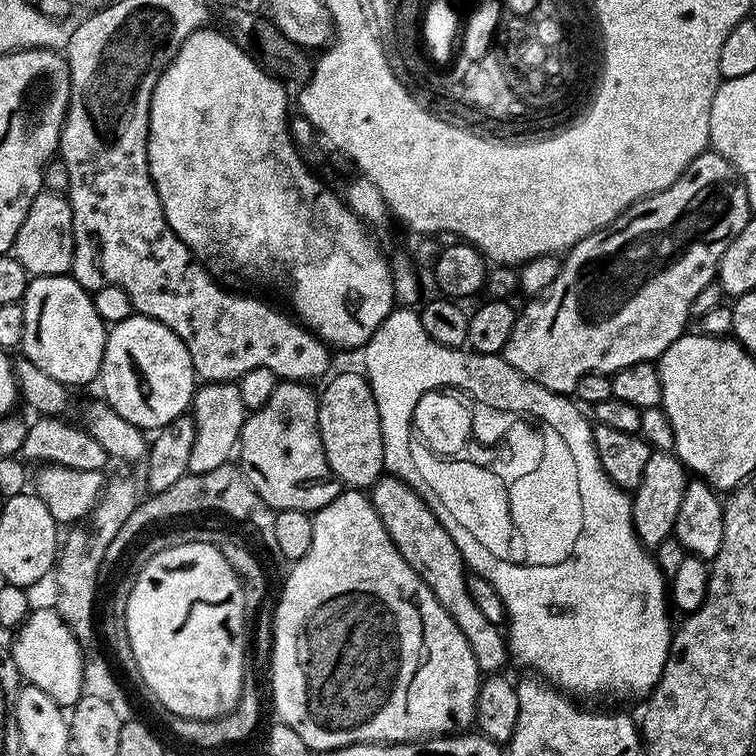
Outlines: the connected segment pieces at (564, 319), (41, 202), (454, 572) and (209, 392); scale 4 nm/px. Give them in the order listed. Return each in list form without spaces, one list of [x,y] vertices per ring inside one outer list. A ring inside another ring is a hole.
[[[705,150],[703,154],[695,156],[688,163],[684,173],[669,188],[656,192],[652,196],[647,196],[645,200],[639,200],[637,204],[632,204],[626,211],[621,212],[617,220],[607,224],[599,232],[591,232],[589,236],[579,240],[573,248],[568,249],[563,257],[558,278],[554,278],[554,282],[548,288],[547,293],[539,298],[529,299],[527,301],[528,305],[524,309],[522,307],[519,309],[514,322],[514,330],[510,330],[510,338],[506,342],[502,353],[504,361],[510,366],[514,366],[514,370],[518,370],[528,380],[538,382],[546,390],[561,394],[575,393],[578,378],[582,378],[591,372],[611,374],[622,370],[626,366],[659,361],[660,355],[679,336],[685,335],[687,328],[684,327],[690,322],[689,312],[695,295],[707,284],[713,283],[717,279],[720,259],[728,248],[729,240],[748,225],[749,219],[748,191],[744,189],[744,181],[741,180],[740,175],[736,173],[735,168],[729,164],[726,158],[722,158],[714,150]]]
[[[41,190],[30,202],[26,218],[16,235],[14,255],[18,262],[22,262],[29,277],[33,276],[63,276],[71,273],[74,258],[74,234],[72,233],[72,207],[68,205],[67,195],[58,192]]]
[[[395,474],[381,476],[370,489],[370,499],[378,518],[382,518],[382,526],[386,526],[386,534],[390,534],[402,558],[410,562],[410,566],[420,575],[422,582],[430,586],[446,614],[454,618],[458,630],[466,634],[466,642],[470,642],[474,650],[481,673],[499,673],[503,669],[500,667],[510,660],[505,633],[497,624],[486,618],[481,613],[481,608],[470,598],[464,555],[458,550],[458,546],[454,546],[454,538],[450,538],[448,531],[442,526],[432,505],[423,500],[415,488],[411,488],[405,480]]]
[[[204,382],[192,396],[190,415],[196,424],[194,446],[190,450],[188,472],[216,470],[218,466],[233,459],[240,443],[240,431],[246,419],[246,409],[242,402],[239,383]]]

